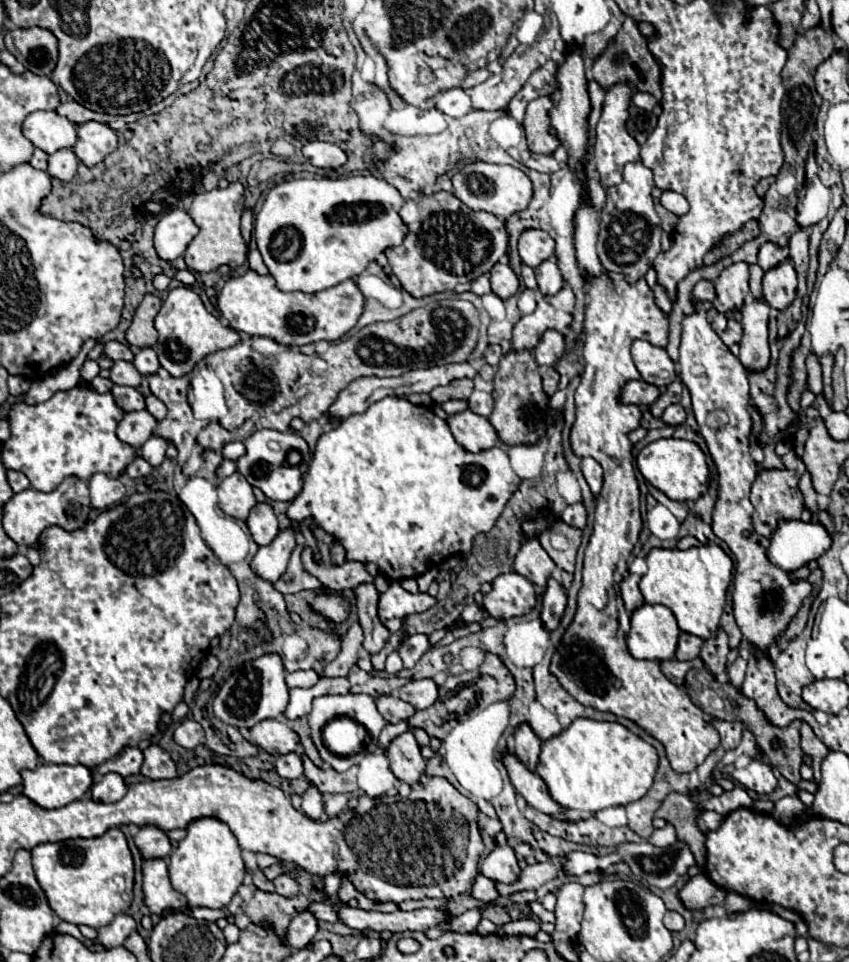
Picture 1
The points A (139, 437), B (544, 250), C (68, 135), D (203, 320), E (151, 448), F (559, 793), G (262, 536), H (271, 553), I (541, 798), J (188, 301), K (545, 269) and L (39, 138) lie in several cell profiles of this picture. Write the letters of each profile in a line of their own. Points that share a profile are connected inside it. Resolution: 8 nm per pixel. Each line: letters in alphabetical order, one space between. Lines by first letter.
A
B
C L
D J
E
F
G
H
I
K

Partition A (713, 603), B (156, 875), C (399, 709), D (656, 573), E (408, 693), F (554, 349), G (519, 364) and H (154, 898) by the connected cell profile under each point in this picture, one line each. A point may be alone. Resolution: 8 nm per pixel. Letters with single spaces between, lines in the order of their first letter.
A D
B H
C
E
F
G

